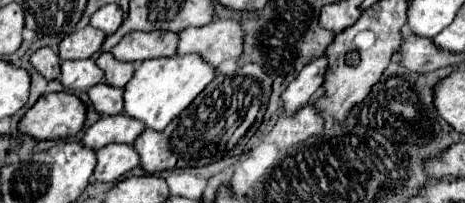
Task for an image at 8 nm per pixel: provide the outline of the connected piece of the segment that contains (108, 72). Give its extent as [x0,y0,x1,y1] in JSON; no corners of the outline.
[95,52,135,88]

